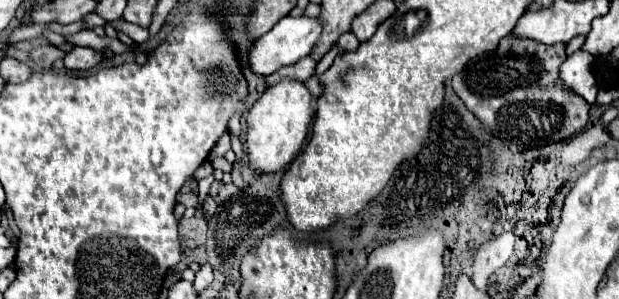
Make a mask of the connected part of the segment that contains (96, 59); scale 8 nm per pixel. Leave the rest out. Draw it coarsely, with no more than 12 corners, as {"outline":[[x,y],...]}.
{"outline":[[75,46],[65,54],[67,70],[89,70],[103,52]]}

